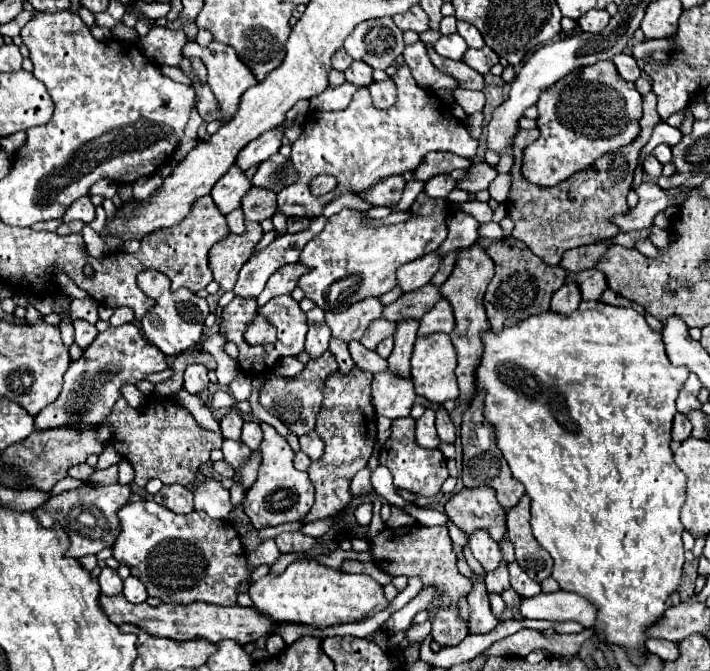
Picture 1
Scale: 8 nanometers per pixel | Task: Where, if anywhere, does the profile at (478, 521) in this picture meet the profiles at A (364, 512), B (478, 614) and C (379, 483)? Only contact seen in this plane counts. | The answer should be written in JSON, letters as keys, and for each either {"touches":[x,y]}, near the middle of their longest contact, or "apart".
{"A":"apart","B":"apart","C":"apart"}

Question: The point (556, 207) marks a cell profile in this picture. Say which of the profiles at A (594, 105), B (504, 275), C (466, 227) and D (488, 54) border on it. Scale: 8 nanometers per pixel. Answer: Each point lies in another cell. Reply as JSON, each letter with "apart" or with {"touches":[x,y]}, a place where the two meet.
{"A":{"touches":[587,166]},"B":{"touches":[532,251]},"C":"apart","D":"apart"}

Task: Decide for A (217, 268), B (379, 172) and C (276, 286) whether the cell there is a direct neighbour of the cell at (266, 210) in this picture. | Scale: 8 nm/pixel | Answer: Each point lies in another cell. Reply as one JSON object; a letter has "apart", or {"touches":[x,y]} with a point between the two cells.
{"A":{"touches":[254,220]},"B":{"touches":[276,201]},"C":"apart"}

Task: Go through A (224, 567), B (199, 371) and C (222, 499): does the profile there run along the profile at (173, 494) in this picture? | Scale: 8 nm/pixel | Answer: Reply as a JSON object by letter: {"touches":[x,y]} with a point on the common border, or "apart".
{"A":{"touches":[170,509]},"B":"apart","C":{"touches":[192,499]}}

